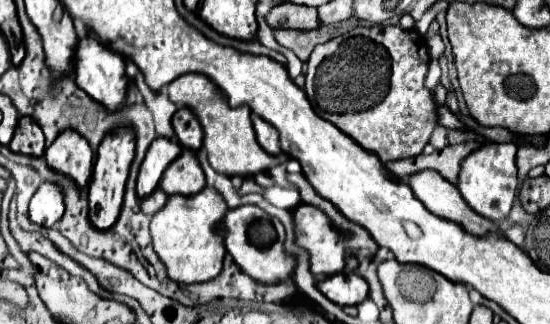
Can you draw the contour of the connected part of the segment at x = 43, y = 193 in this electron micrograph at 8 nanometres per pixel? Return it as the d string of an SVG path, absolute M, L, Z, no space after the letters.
M43 182L29 202L29 218L35 224L51 226L55 220L63 216L63 212L63 188L59 188L59 184Z

